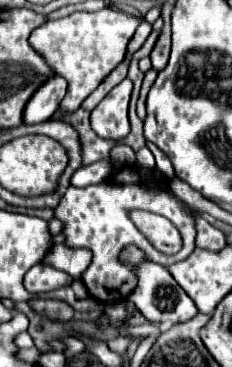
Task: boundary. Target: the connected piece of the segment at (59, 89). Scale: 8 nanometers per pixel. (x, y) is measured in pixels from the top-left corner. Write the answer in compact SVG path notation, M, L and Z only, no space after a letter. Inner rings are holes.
M59 75L49 79L29 99L23 113L23 121L27 125L33 125L51 119L51 115L59 109L59 101L63 101L63 93L67 93L67 81L63 81L63 77Z

